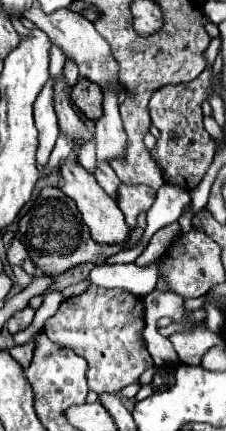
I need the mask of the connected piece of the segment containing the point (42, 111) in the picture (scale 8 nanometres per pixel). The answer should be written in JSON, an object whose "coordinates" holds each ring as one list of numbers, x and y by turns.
{"coordinates":[[53,78,47,80,47,86,39,92,39,98,35,100,35,124,39,130,39,150,37,150,37,164,45,166,51,150,55,146,55,140,59,136,59,126,55,118,55,108,53,108]]}

